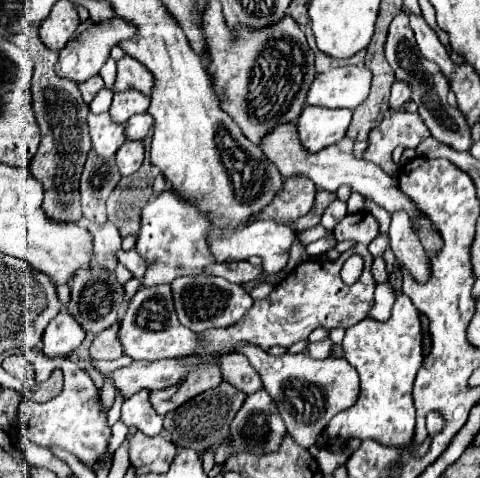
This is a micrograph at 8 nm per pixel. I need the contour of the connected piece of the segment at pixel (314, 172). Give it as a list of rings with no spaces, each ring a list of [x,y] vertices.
[[[292,122],[278,124],[266,136],[262,136],[260,148],[262,148],[264,156],[280,170],[282,176],[304,174],[316,184],[316,188],[322,188],[322,190],[328,190],[328,192],[336,192],[340,186],[349,185],[353,192],[360,192],[364,198],[374,198],[376,204],[382,206],[390,214],[394,214],[398,210],[404,210],[410,216],[410,220],[414,220],[416,234],[420,236],[420,242],[426,248],[426,252],[440,252],[440,246],[444,246],[444,240],[440,238],[440,232],[436,232],[436,226],[418,212],[416,204],[400,190],[398,180],[388,176],[386,172],[382,172],[380,166],[376,166],[372,162],[366,162],[362,158],[354,158],[354,154],[342,152],[338,146],[328,146],[320,152],[308,152],[300,144],[298,126],[292,124]]]

